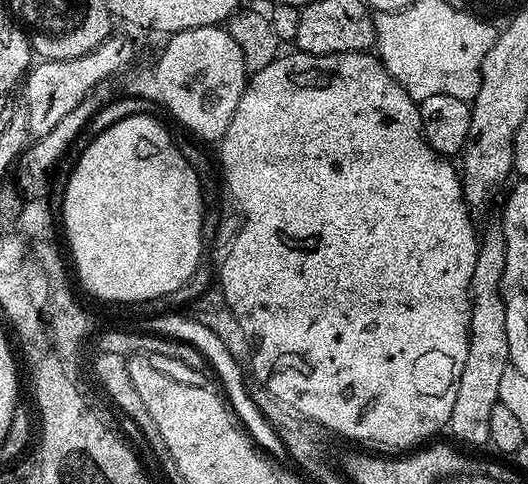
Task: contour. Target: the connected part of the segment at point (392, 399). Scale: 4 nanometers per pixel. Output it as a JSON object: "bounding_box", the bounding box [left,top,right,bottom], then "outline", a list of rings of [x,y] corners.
{"bounding_box":[213,51,479,451],"outline":[[[293,51],[287,55],[280,55],[268,67],[256,71],[247,80],[246,90],[232,115],[232,123],[228,123],[228,131],[223,135],[220,142],[222,148],[222,161],[226,164],[226,174],[220,177],[220,217],[217,231],[217,239],[213,244],[213,250],[226,252],[226,258],[222,261],[222,270],[219,271],[217,280],[224,291],[226,308],[229,315],[234,316],[238,329],[250,340],[250,365],[254,368],[254,377],[263,385],[269,396],[282,400],[287,407],[294,409],[296,413],[315,421],[323,430],[331,429],[350,441],[363,441],[363,446],[383,445],[386,451],[410,451],[423,443],[429,442],[433,433],[438,433],[447,428],[452,415],[452,403],[456,403],[456,387],[460,387],[460,371],[464,371],[464,358],[468,355],[468,335],[470,334],[470,284],[472,283],[472,270],[476,268],[476,255],[478,254],[479,234],[474,234],[474,221],[472,210],[466,204],[462,194],[462,179],[457,168],[454,169],[449,160],[437,153],[422,133],[420,123],[420,111],[418,102],[410,97],[408,91],[396,81],[392,74],[385,69],[379,58],[373,52],[361,53],[333,53],[332,55],[312,55],[301,51]]]}

